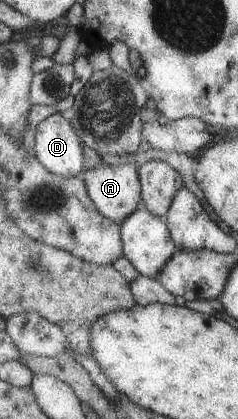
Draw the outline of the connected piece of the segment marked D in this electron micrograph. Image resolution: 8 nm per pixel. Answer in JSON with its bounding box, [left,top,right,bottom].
[33,112,83,177]

